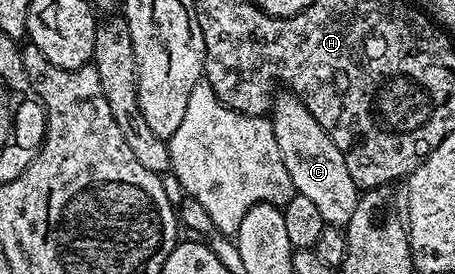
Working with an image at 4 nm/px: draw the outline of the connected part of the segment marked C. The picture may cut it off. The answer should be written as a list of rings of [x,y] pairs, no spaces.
[[[291,91],[280,92],[275,94],[270,120],[295,192],[306,195],[306,199],[318,206],[325,223],[337,227],[347,226],[350,215],[354,215],[358,190],[354,179],[350,179],[350,171],[346,171],[346,159],[342,159],[342,151],[334,147],[334,139],[330,139],[322,123],[318,123],[318,119],[310,115],[310,111],[297,99],[296,94]]]

